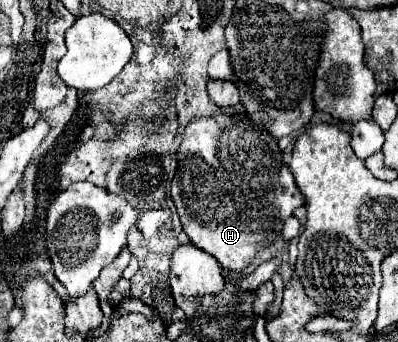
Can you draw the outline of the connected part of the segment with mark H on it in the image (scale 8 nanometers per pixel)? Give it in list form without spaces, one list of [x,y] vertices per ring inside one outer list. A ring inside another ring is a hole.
[[[218,112],[216,116],[204,116],[200,120],[190,120],[184,128],[184,134],[182,134],[182,142],[180,142],[180,148],[176,152],[176,160],[178,160],[178,168],[176,168],[176,174],[174,174],[174,180],[172,180],[172,200],[176,204],[176,210],[178,210],[178,216],[180,216],[180,222],[184,226],[184,232],[188,234],[190,242],[196,244],[198,248],[202,248],[204,252],[212,254],[222,268],[226,270],[232,270],[232,272],[242,272],[244,268],[250,266],[250,262],[254,260],[256,252],[264,246],[264,244],[270,244],[274,240],[280,238],[280,230],[278,226],[282,224],[274,224],[274,222],[286,222],[292,212],[304,204],[304,198],[298,190],[298,186],[294,184],[294,178],[292,178],[292,172],[288,170],[288,166],[284,166],[284,160],[282,160],[282,152],[278,148],[278,142],[274,140],[272,134],[268,134],[266,130],[260,130],[252,118],[246,114],[226,114],[226,112]]]

